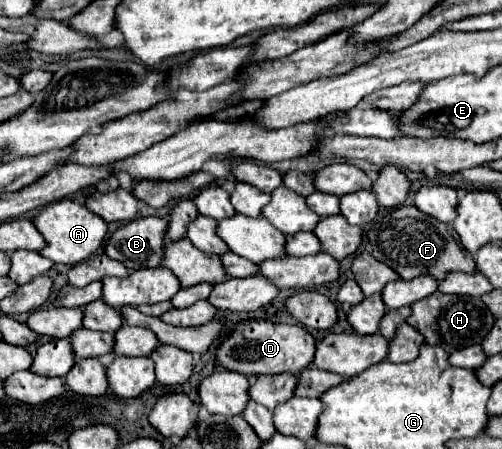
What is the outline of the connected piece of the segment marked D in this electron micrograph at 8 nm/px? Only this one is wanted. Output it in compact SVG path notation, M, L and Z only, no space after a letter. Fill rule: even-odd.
M243 320L237 322L229 336L215 348L217 366L241 374L297 374L311 364L315 340L303 326L273 324L271 320Z

